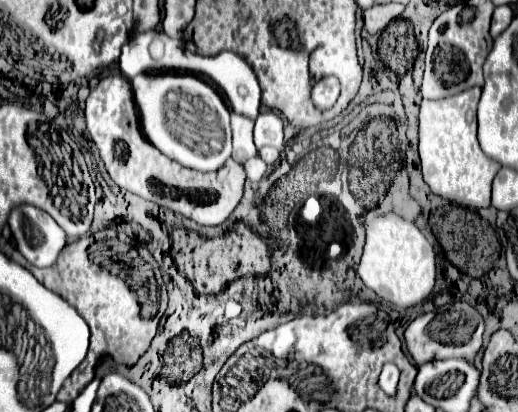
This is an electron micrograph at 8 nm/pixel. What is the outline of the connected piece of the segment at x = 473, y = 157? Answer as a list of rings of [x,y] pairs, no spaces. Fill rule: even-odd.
[[[472,87],[454,97],[422,101],[420,105],[420,167],[424,181],[434,195],[470,209],[490,207],[490,185],[500,165],[486,157],[476,139],[476,105],[480,87]]]

